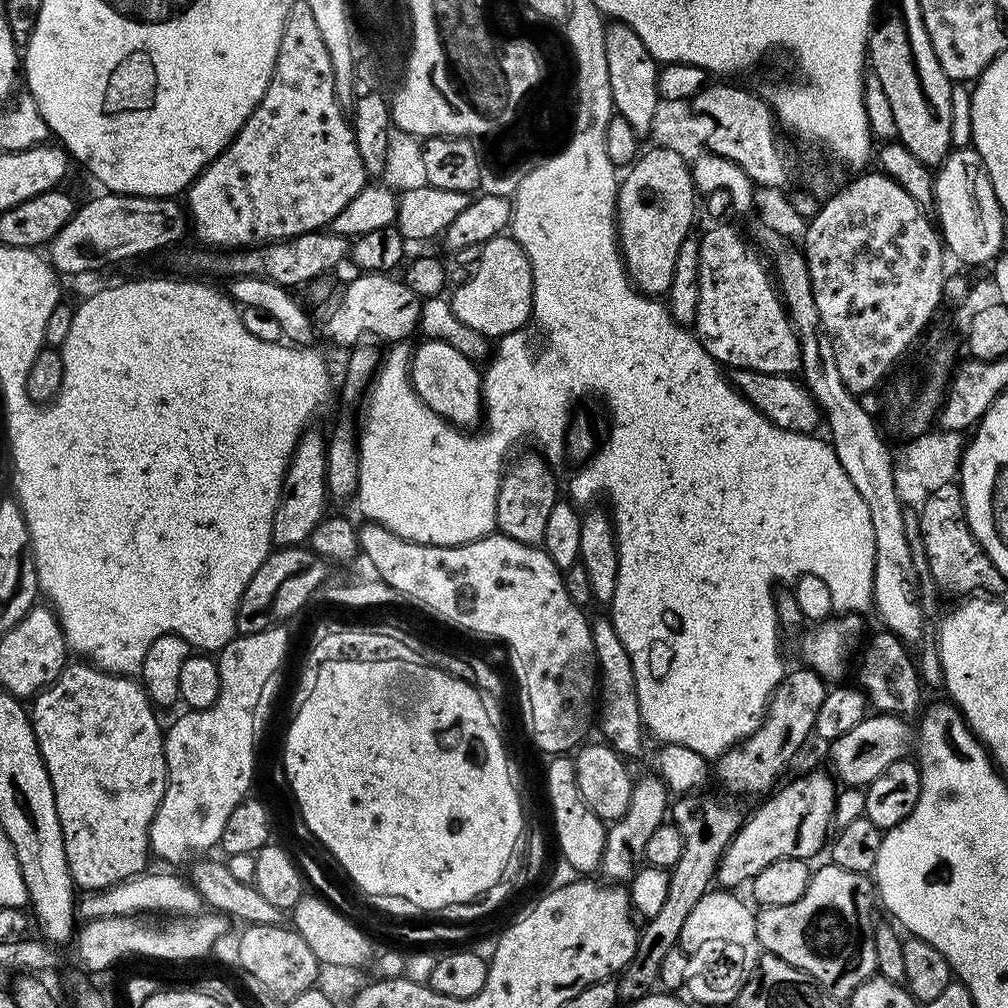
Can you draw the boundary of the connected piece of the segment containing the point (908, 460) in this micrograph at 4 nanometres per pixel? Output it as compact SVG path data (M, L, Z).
M932 428L927 433L906 441L893 455L895 492L901 505L907 509L919 510L928 496L940 486L953 481L959 473L959 463L966 446L965 435L958 431Z

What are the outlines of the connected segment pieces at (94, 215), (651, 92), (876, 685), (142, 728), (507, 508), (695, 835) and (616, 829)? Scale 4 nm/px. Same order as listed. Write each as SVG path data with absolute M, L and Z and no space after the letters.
M109 192L100 195L79 205L70 222L47 244L46 258L59 275L84 274L110 262L142 256L178 241L188 232L188 218L177 199Z
M611 21L604 30L606 66L609 67L609 81L612 105L615 113L631 126L633 133L638 136L649 135L649 128L659 102L659 65L632 27L620 21Z
M881 631L865 646L864 653L860 656L858 684L864 695L868 697L869 705L877 713L908 718L916 707L917 709L921 707L920 676L916 673L915 662L908 657L909 649L904 641L899 640L892 631Z
M87 662L79 663L69 663L51 686L36 693L30 715L36 744L54 790L72 883L80 890L103 892L147 869L144 867L150 861L150 826L168 785L164 732L162 724L160 728L156 721L157 709L139 679L114 676Z
M535 455L520 456L505 467L504 474L500 477L496 499L496 532L506 538L514 538L514 542L540 546L542 545L542 533L546 530L546 521L548 521L550 510L554 510L558 493L556 493L556 476L552 473L553 465L545 460L543 455Z
M704 794L677 795L671 805L670 816L682 838L682 858L678 858L676 865L668 872L670 890L666 890L666 902L662 902L662 910L647 917L645 924L648 925L639 929L634 958L630 958L619 977L618 992L623 999L625 996L625 1001L641 1000L657 987L666 953L679 945L686 918L694 906L697 906L698 900L713 887L716 868L741 826L742 815L740 816L738 809L731 808L712 796L700 795Z
M649 774L637 779L632 788L631 804L626 814L607 827L605 848L598 869L607 881L630 882L633 879L643 863L646 843L650 842L651 835L664 823L669 806L670 793L661 778Z

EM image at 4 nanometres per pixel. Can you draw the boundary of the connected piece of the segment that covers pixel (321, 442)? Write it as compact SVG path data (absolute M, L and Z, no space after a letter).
M305 431L300 437L288 463L288 470L284 473L280 501L272 519L272 542L276 548L294 548L303 545L326 516L324 504L329 503L326 486L326 466L328 465L326 440L323 435L320 437L318 433L312 431Z

